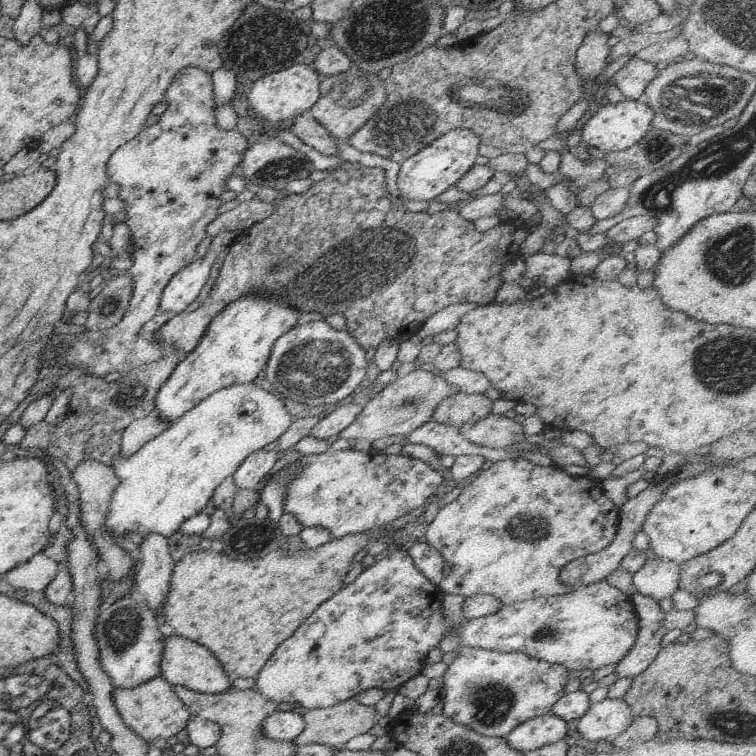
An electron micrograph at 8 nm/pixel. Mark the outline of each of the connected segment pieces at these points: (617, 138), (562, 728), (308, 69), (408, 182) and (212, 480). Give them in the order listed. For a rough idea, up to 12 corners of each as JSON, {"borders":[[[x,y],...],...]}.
{"borders":[[[644,102],[598,107],[582,140],[620,152],[648,134],[659,115]],[[552,712],[526,720],[506,736],[525,753],[567,736]],[[296,64],[256,80],[248,102],[277,125],[311,109],[321,77]],[[451,129],[400,162],[401,202],[436,198],[475,165],[480,136]],[[254,380],[128,458],[104,522],[175,535],[294,419]]]}

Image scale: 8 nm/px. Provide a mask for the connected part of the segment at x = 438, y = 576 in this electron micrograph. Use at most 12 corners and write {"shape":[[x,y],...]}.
{"shape":[[425,540],[409,548],[418,570],[435,585],[444,580],[444,558]]}

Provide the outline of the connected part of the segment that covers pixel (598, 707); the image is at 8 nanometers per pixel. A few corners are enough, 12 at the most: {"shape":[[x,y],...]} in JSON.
{"shape":[[622,698],[592,703],[579,718],[584,739],[613,741],[634,722]]}

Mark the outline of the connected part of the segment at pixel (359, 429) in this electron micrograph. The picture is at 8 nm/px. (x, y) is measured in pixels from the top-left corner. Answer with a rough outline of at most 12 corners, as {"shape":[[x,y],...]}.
{"shape":[[426,367],[387,384],[339,434],[408,436],[460,389]]}

